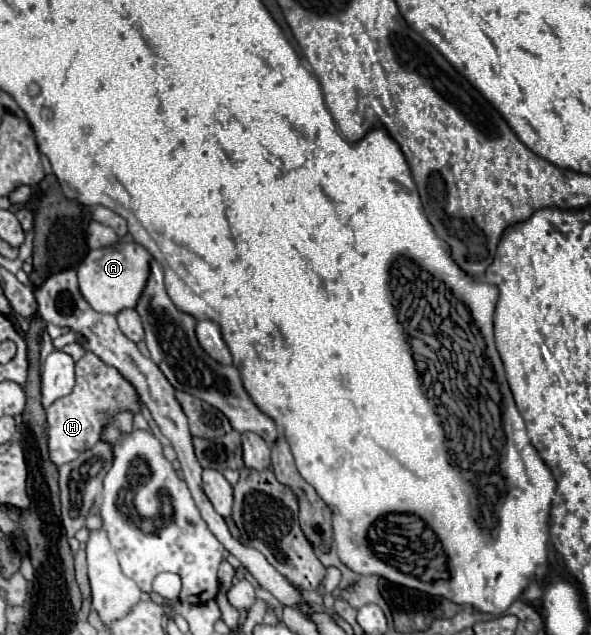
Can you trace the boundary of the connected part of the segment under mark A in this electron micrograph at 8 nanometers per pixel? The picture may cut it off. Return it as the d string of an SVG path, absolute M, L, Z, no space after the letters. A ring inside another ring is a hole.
M118 242L108 248L88 252L84 262L78 266L80 292L86 302L102 314L118 314L126 308L134 308L150 276L150 252L138 242Z

